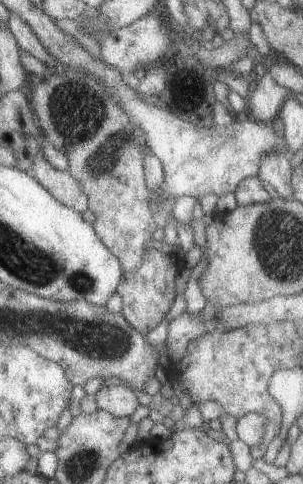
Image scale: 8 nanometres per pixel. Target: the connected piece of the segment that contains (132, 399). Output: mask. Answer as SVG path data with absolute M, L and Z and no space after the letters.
M102 385L93 396L97 409L114 417L129 417L140 406L134 393L125 386Z

